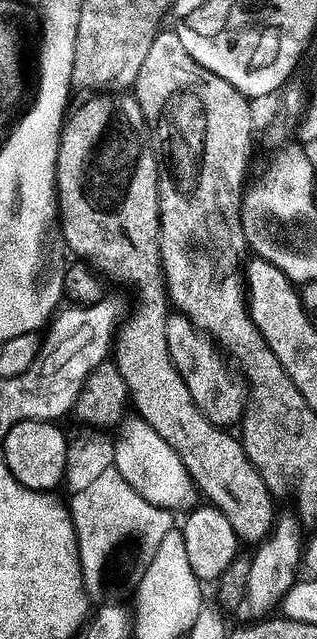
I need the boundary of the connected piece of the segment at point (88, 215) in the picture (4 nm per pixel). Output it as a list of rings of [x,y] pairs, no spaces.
[[[96,94],[93,96],[96,97],[93,100],[86,101],[76,113],[73,111],[67,117],[64,131],[61,134],[60,157],[57,160],[56,174],[56,195],[59,203],[58,228],[60,226],[61,230],[64,231],[64,240],[68,243],[69,250],[76,255],[74,257],[77,261],[87,262],[101,277],[107,278],[109,281],[117,280],[120,284],[129,284],[130,287],[137,288],[140,291],[140,309],[137,310],[136,317],[128,325],[125,323],[119,329],[118,339],[114,345],[114,363],[121,372],[122,378],[125,379],[131,403],[134,406],[136,403],[136,408],[140,411],[137,412],[139,419],[145,420],[154,431],[162,434],[162,438],[166,438],[166,442],[170,442],[170,446],[174,446],[174,450],[182,458],[186,470],[192,475],[193,484],[196,485],[202,496],[208,499],[205,501],[211,507],[222,510],[226,514],[226,518],[230,518],[230,524],[234,526],[235,533],[238,534],[240,541],[245,545],[259,545],[272,535],[272,530],[276,527],[278,511],[276,512],[275,502],[277,503],[277,501],[274,499],[274,493],[268,489],[266,482],[262,478],[262,474],[250,462],[243,443],[237,437],[235,440],[231,436],[233,434],[231,431],[217,428],[212,421],[206,419],[200,413],[198,406],[194,402],[194,398],[190,394],[190,390],[186,386],[186,382],[182,378],[182,374],[178,370],[178,366],[174,366],[174,358],[170,358],[170,346],[166,338],[166,326],[168,325],[168,317],[170,315],[170,296],[166,291],[164,269],[160,258],[160,163],[156,157],[156,146],[152,143],[152,135],[148,129],[148,123],[142,114],[142,106],[136,101],[135,95],[132,94]]]

